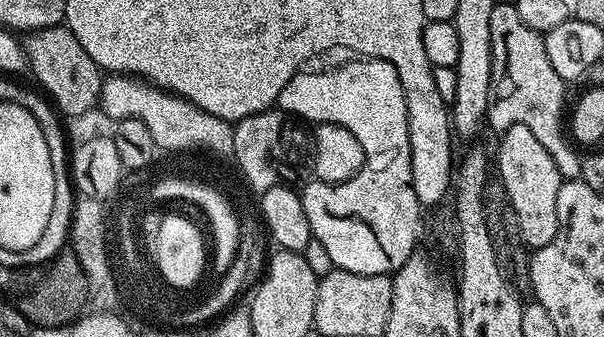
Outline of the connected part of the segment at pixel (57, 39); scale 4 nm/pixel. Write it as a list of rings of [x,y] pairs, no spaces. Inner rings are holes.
[[[66,25],[32,31],[22,40],[22,44],[27,52],[30,74],[35,74],[36,81],[40,83],[38,86],[64,116],[83,115],[94,103],[96,106],[100,102],[104,72],[95,64],[93,57],[81,49],[81,41],[77,41]]]

